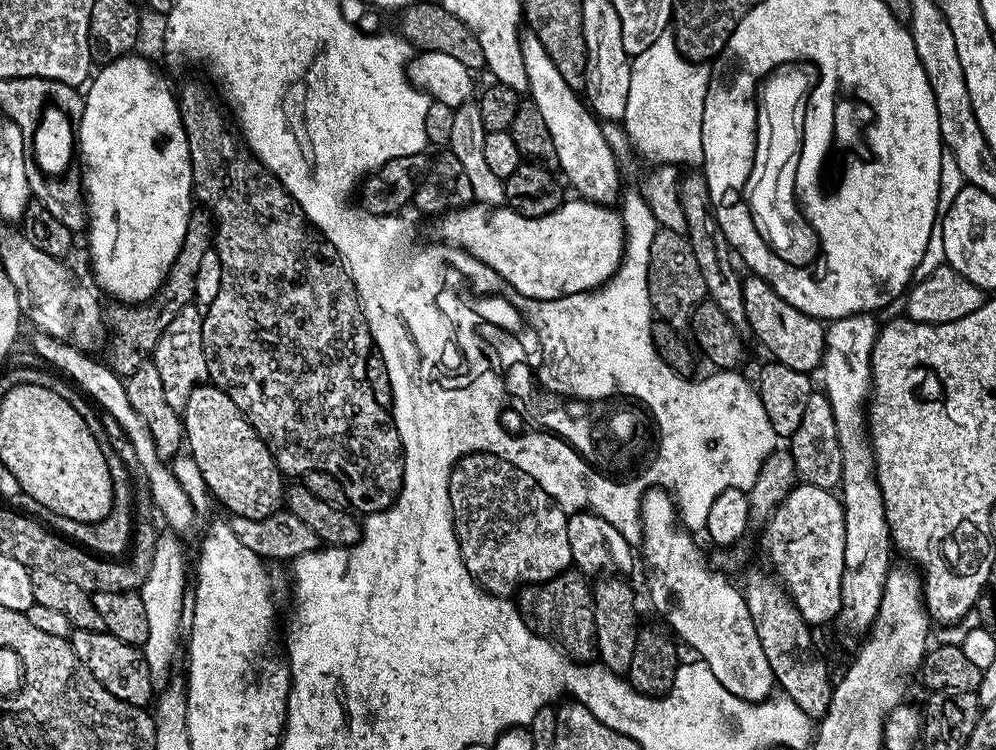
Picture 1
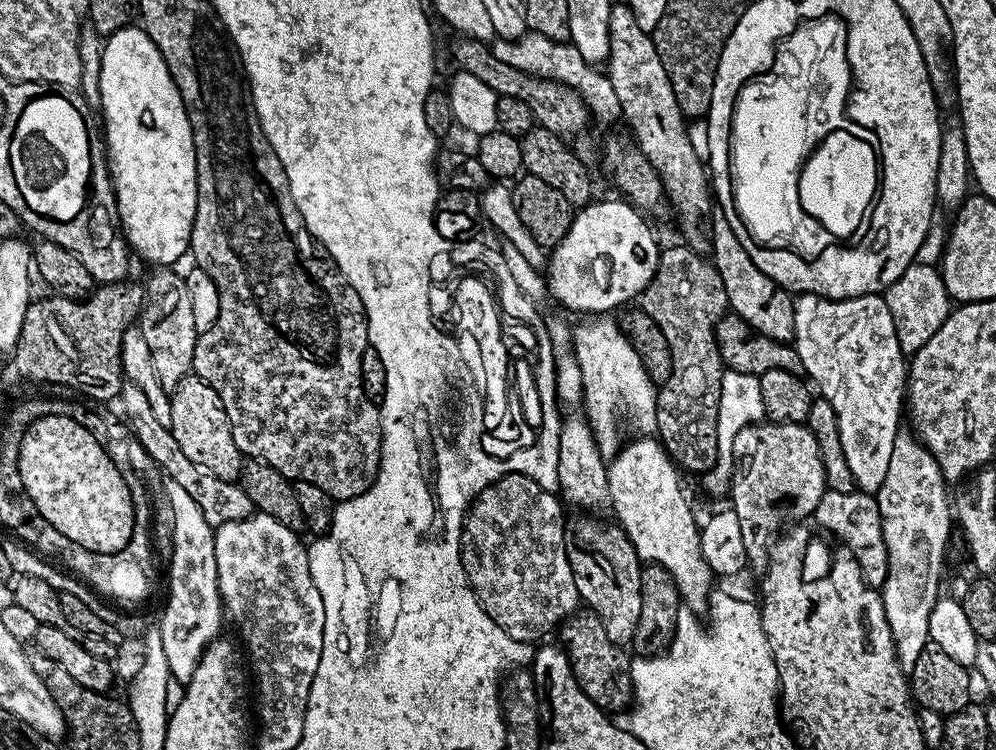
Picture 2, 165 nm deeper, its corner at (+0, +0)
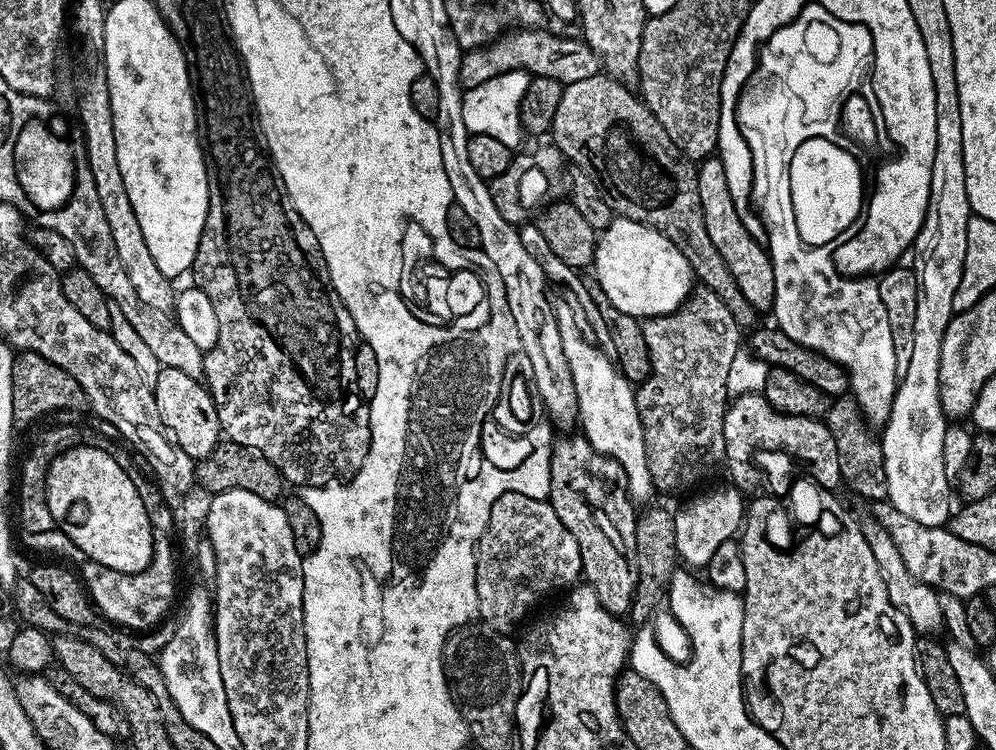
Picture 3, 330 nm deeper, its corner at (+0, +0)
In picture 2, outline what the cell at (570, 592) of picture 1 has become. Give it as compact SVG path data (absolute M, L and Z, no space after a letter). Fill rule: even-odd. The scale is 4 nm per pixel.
M577 610L559 625L559 632L561 640L559 643L568 656L574 678L578 686L582 686L586 698L590 698L590 702L594 702L609 714L627 709L634 700L630 656L621 645L606 638L606 629L600 619L590 610ZM619 708L624 709L619 710Z

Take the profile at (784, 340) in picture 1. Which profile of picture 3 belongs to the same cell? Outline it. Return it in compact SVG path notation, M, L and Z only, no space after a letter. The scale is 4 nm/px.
M713 154L698 164L698 198L702 198L702 210L706 218L706 231L714 242L718 254L722 254L730 274L734 274L734 282L738 282L738 290L742 290L742 298L754 306L757 313L767 313L774 302L774 266L768 257L768 249L757 237L742 226L742 218L738 218L738 210L734 206L734 198L730 198L730 186L726 183L726 166L722 166L719 155Z

